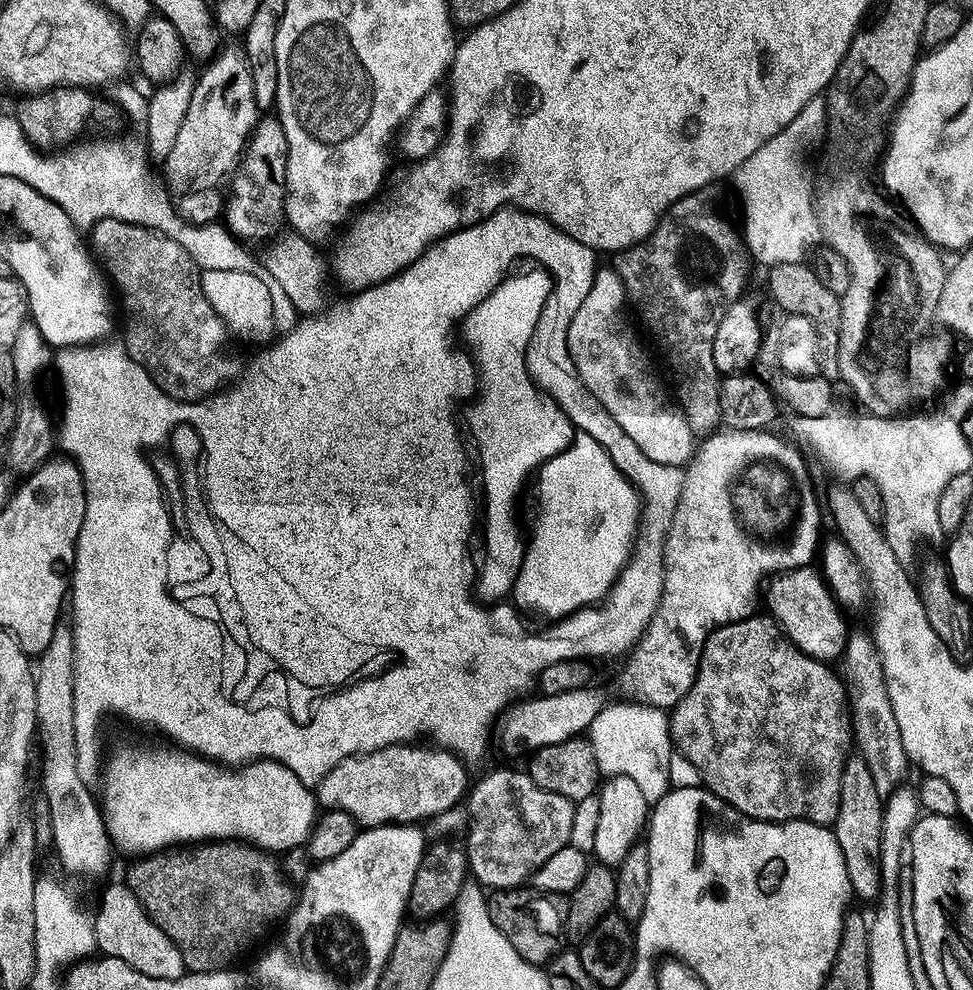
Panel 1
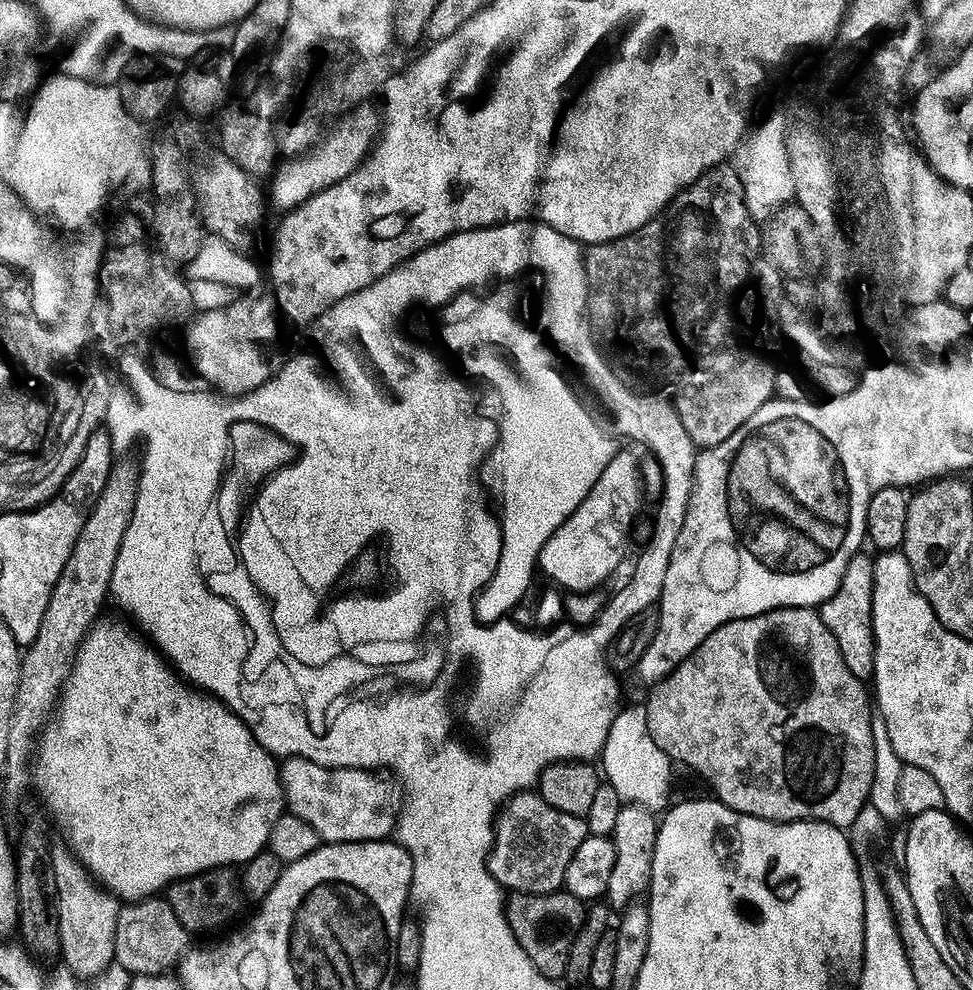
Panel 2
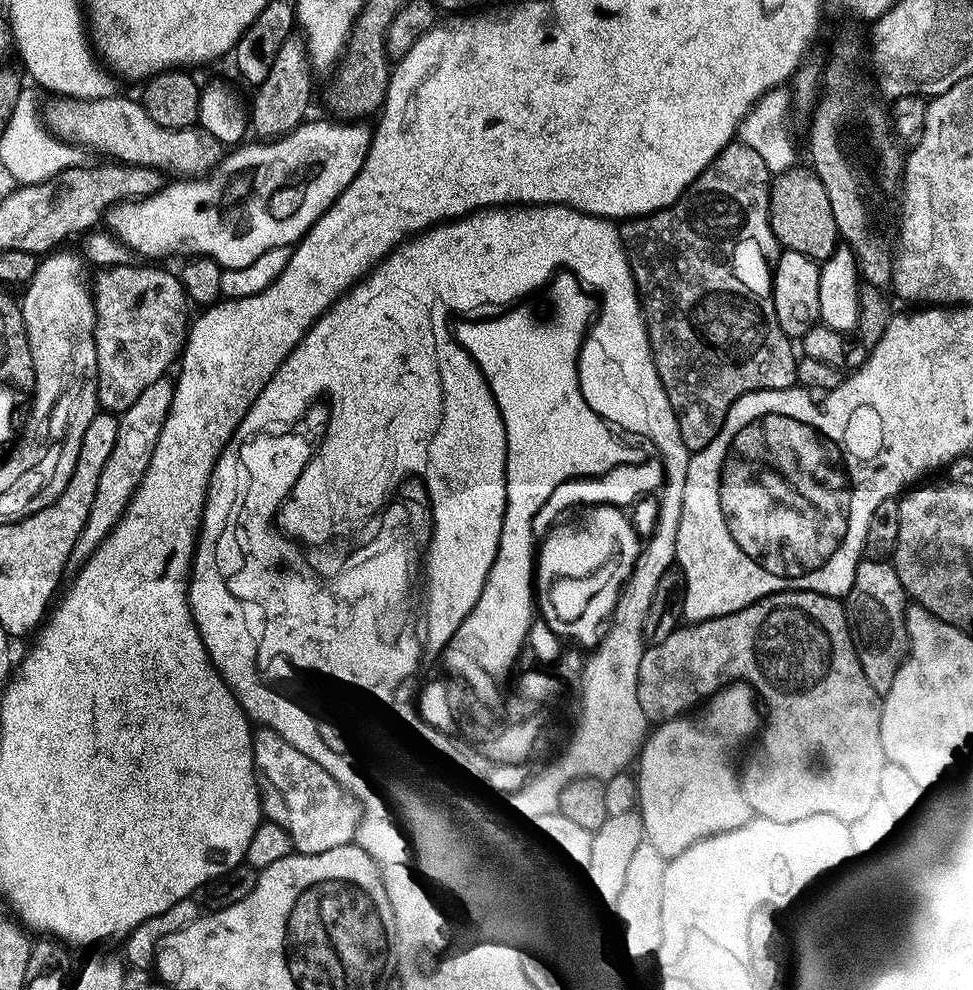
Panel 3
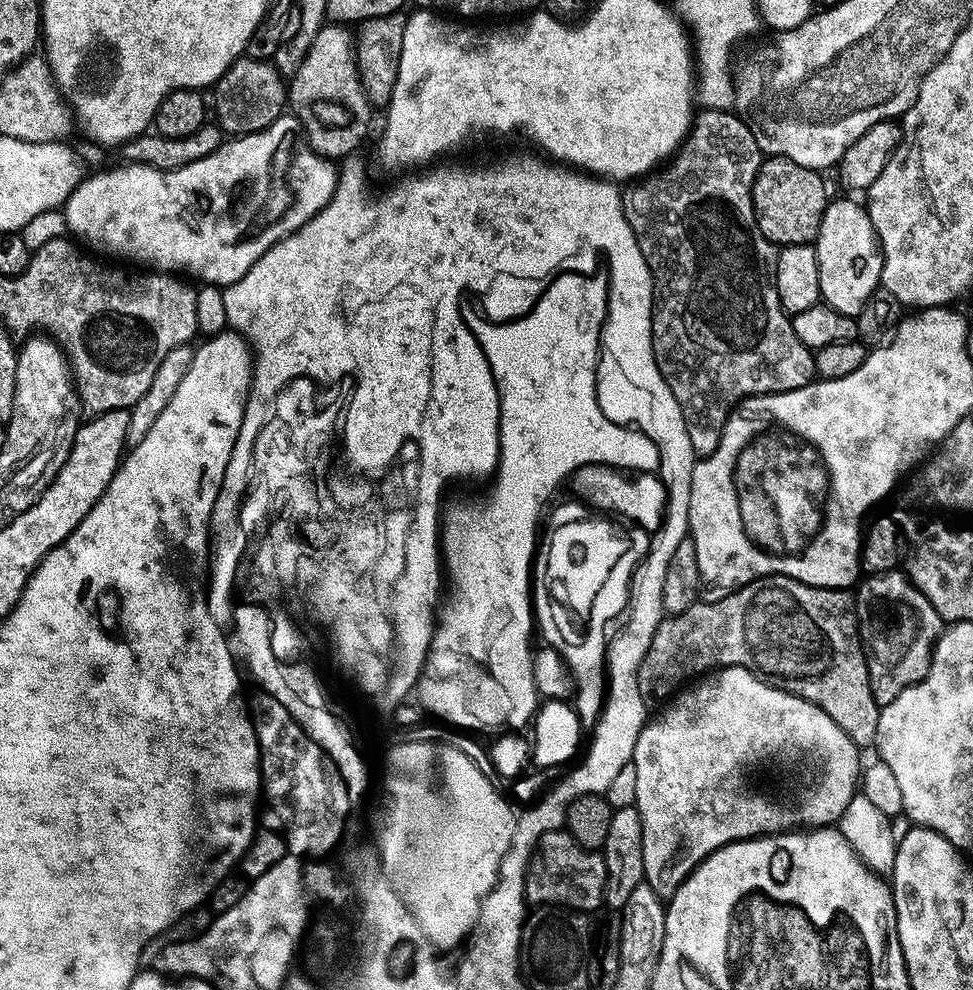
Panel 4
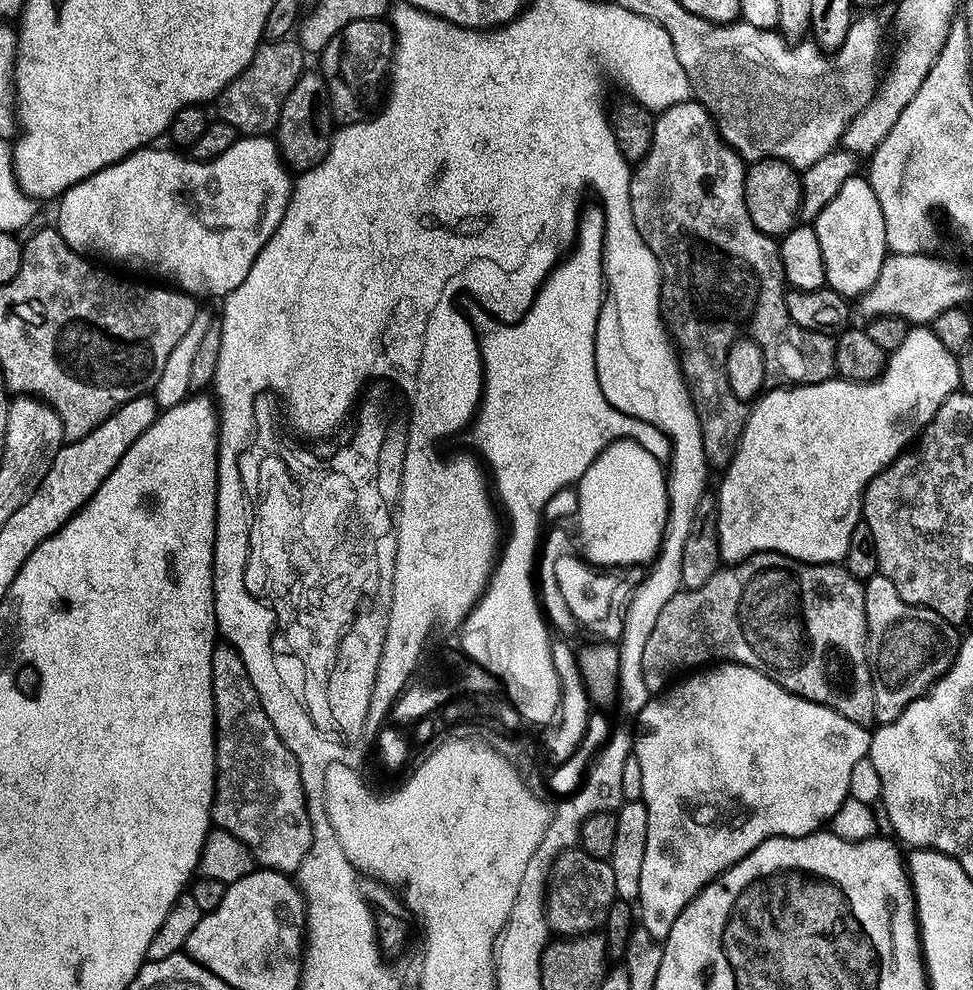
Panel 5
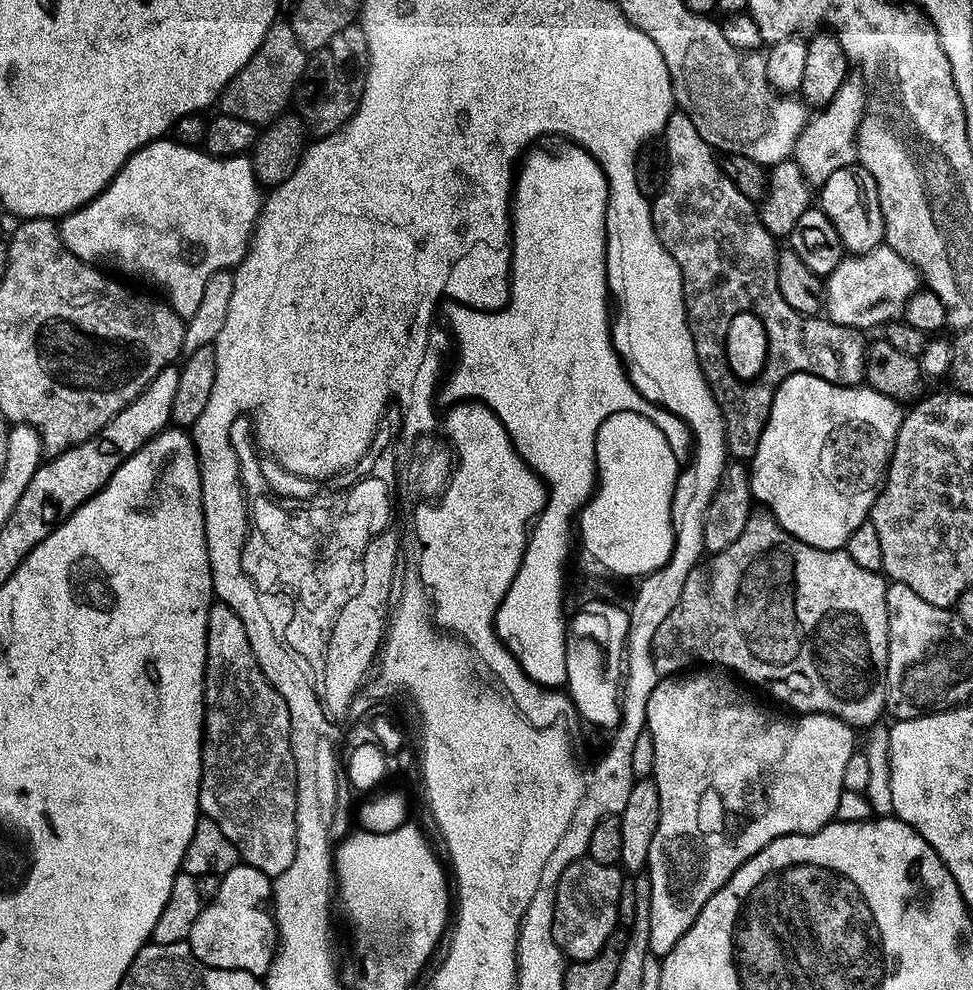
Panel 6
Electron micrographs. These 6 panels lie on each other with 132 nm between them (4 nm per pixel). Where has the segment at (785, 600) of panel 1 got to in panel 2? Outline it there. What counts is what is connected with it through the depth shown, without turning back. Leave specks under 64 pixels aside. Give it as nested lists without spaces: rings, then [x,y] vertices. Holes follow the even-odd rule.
[[[857,554],[850,558],[846,570],[840,575],[838,590],[829,600],[819,605],[818,611],[830,634],[834,634],[834,642],[838,642],[838,650],[842,652],[842,662],[850,666],[850,674],[868,682],[873,679],[874,670],[874,638],[871,620],[873,557],[864,555]]]

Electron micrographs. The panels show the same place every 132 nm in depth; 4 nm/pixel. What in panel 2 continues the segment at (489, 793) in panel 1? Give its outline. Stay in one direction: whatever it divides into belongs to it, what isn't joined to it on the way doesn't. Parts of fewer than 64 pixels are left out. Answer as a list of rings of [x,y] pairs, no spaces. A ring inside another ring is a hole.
[[[525,790],[516,792],[503,801],[502,807],[496,813],[494,831],[492,834],[492,849],[488,851],[488,869],[501,889],[513,888],[516,892],[529,892],[532,896],[547,897],[556,894],[564,888],[566,866],[570,866],[570,858],[574,858],[574,850],[582,846],[580,823],[585,817],[574,814],[562,814],[562,810],[554,810],[550,802],[540,797],[539,791]]]

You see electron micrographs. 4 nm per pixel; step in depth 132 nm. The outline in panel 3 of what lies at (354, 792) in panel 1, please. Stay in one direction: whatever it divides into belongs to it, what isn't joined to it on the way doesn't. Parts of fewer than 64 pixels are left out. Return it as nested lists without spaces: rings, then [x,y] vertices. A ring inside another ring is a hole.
[[[260,726],[252,733],[252,757],[258,773],[263,815],[292,835],[292,846],[297,853],[318,854],[346,846],[357,839],[361,809],[356,800],[333,776],[326,774],[326,770],[322,770],[314,758],[306,758],[302,748],[290,746],[290,742],[286,742],[286,738],[278,735],[273,728]]]

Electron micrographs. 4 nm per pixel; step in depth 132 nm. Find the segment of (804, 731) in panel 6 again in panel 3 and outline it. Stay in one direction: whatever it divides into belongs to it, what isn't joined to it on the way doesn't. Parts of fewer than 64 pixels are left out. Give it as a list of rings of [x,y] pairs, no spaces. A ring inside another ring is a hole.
[[[732,682],[715,693],[699,710],[657,723],[653,727],[656,729],[647,733],[638,753],[640,772],[635,773],[639,796],[638,811],[644,823],[647,843],[652,844],[660,856],[681,856],[685,850],[701,840],[716,836],[719,832],[733,832],[735,828],[743,828],[749,823],[750,809],[744,800],[744,792],[740,789],[738,768],[732,763],[736,760],[736,747],[752,731],[757,731],[756,704],[758,708],[757,697],[749,685]]]

